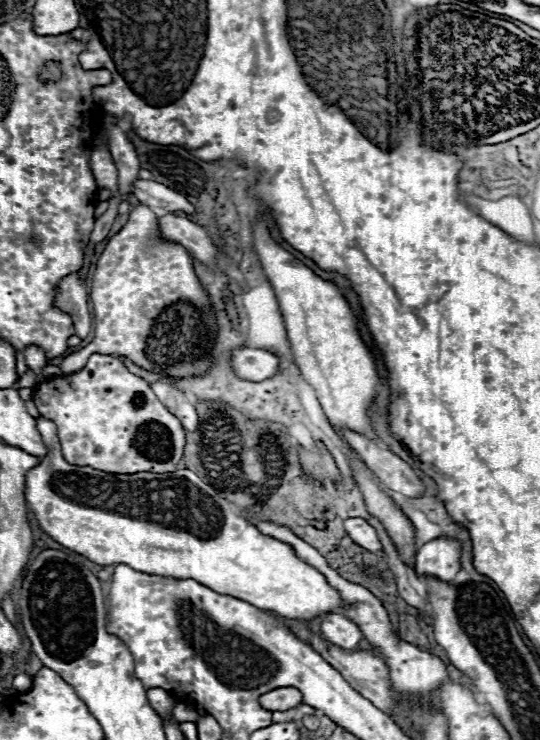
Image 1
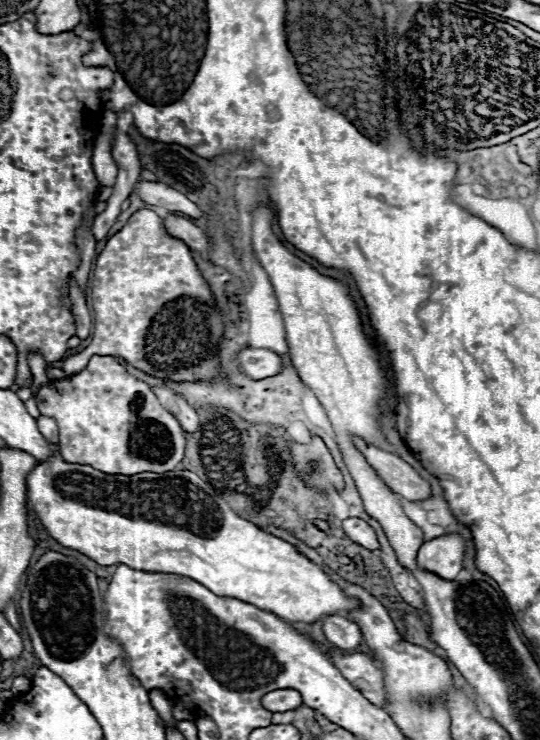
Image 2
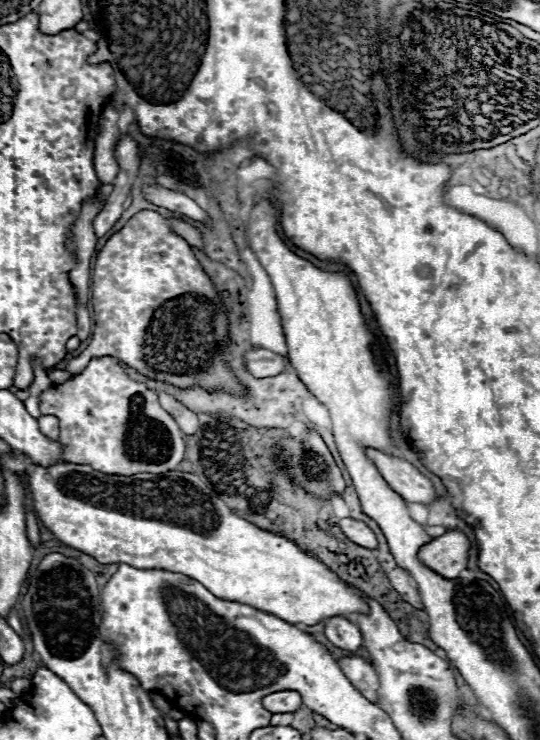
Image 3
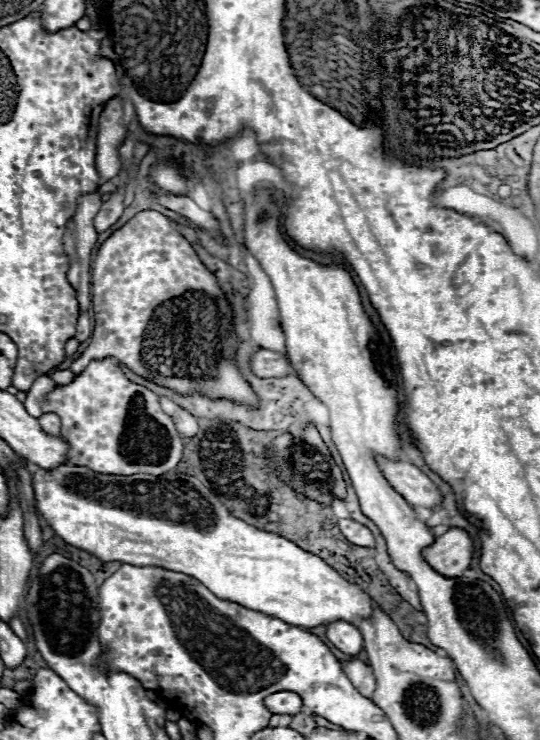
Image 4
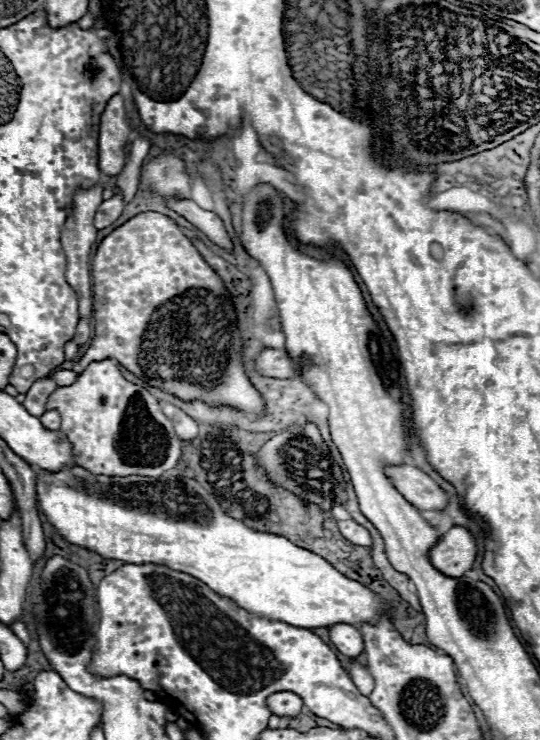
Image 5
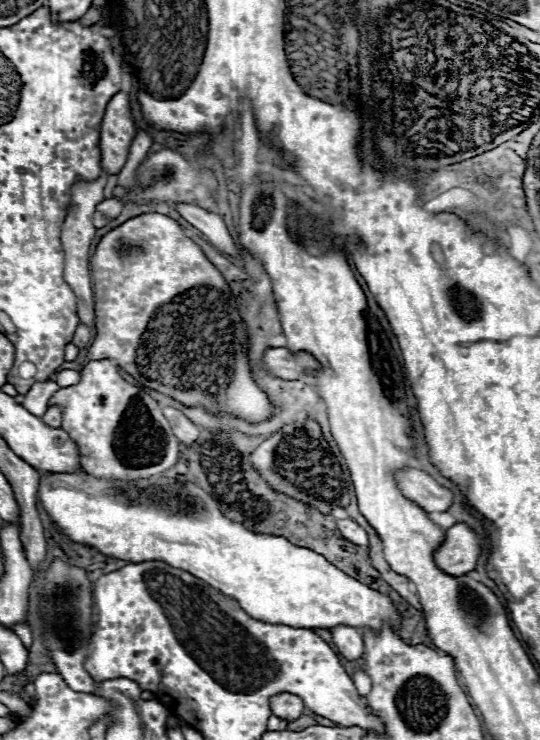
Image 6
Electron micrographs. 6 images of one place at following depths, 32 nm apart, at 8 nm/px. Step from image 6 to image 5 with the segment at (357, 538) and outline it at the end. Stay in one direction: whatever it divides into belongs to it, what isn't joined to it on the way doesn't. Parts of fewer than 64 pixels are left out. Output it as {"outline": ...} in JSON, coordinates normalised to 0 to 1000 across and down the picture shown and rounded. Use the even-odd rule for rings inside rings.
{"outline":[[[626,703],[626,714],[630,714],[633,724],[641,730],[648,730],[652,735],[663,735],[663,738],[685,738],[689,735],[681,716],[670,714],[667,708],[659,708],[656,703]]]}

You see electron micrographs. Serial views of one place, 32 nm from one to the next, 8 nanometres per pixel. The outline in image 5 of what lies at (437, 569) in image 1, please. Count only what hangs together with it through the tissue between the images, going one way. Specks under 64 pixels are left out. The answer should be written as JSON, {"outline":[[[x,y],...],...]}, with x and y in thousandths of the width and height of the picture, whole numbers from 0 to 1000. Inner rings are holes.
{"outline":[[[837,711],[796,743],[796,757],[819,776],[848,781],[874,770],[881,749],[885,738],[870,716],[856,711]]]}

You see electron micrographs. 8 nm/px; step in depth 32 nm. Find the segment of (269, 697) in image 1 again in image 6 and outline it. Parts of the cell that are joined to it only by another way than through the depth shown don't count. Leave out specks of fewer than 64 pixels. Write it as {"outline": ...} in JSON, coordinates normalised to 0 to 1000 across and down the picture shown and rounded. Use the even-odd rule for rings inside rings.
{"outline":[[[515,938],[515,941],[507,941],[507,943],[500,946],[500,957],[504,957],[504,965],[507,965],[507,968],[541,976],[541,973],[556,970],[556,965],[559,965],[559,959],[563,959],[563,951],[559,951],[559,946],[556,946],[552,941],[544,941],[544,938]]]}

